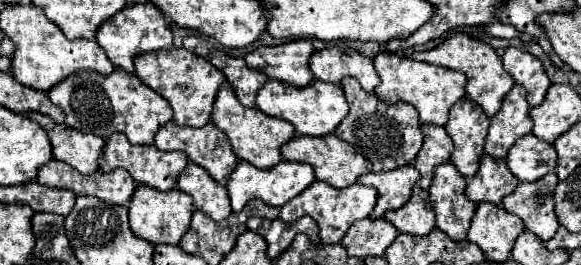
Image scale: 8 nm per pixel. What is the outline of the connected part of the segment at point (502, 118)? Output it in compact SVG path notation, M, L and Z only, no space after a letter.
M514 86L496 116L490 118L490 130L486 136L484 152L492 158L504 158L516 138L532 132L532 118L530 106L526 102L524 86Z

